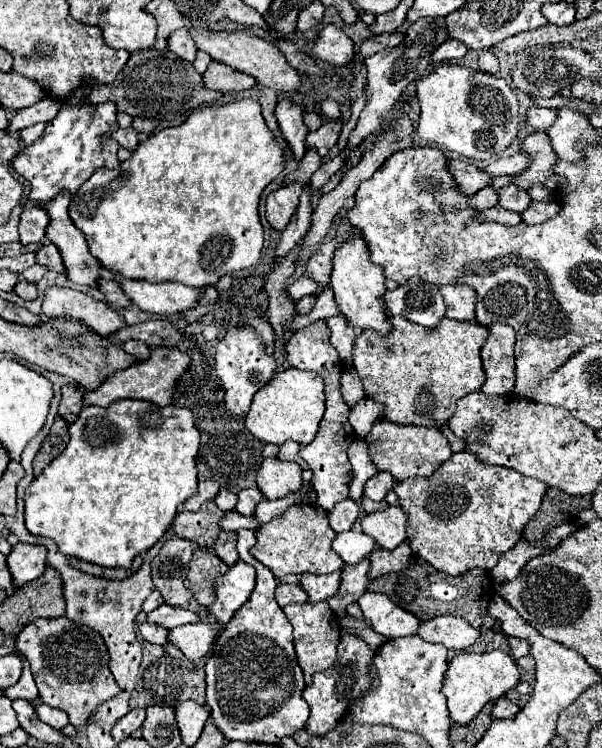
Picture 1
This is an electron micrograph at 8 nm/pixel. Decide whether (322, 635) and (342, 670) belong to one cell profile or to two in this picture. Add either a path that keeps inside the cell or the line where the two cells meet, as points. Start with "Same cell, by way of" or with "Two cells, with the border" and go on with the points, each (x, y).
Two cells, with the border (305, 685), (310, 685), (313, 682), (313, 675), (326, 671), (334, 665), (337, 658), (337, 647), (341, 631)

